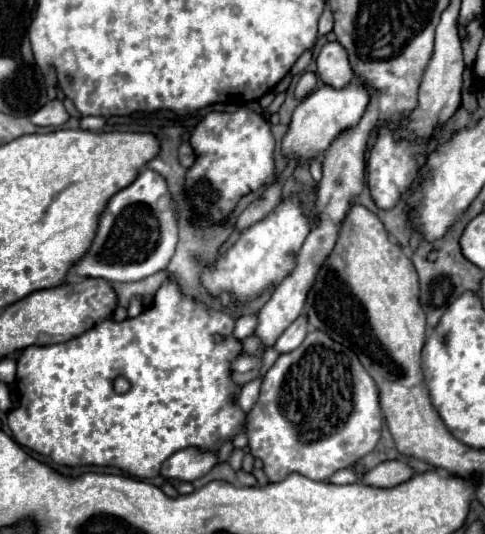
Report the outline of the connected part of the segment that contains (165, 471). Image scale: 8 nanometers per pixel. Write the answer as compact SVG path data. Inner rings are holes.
M195 446L183 448L175 452L167 462L161 466L161 476L165 480L181 480L181 482L193 482L201 476L205 476L213 466L217 464L217 454L209 450L199 450Z

